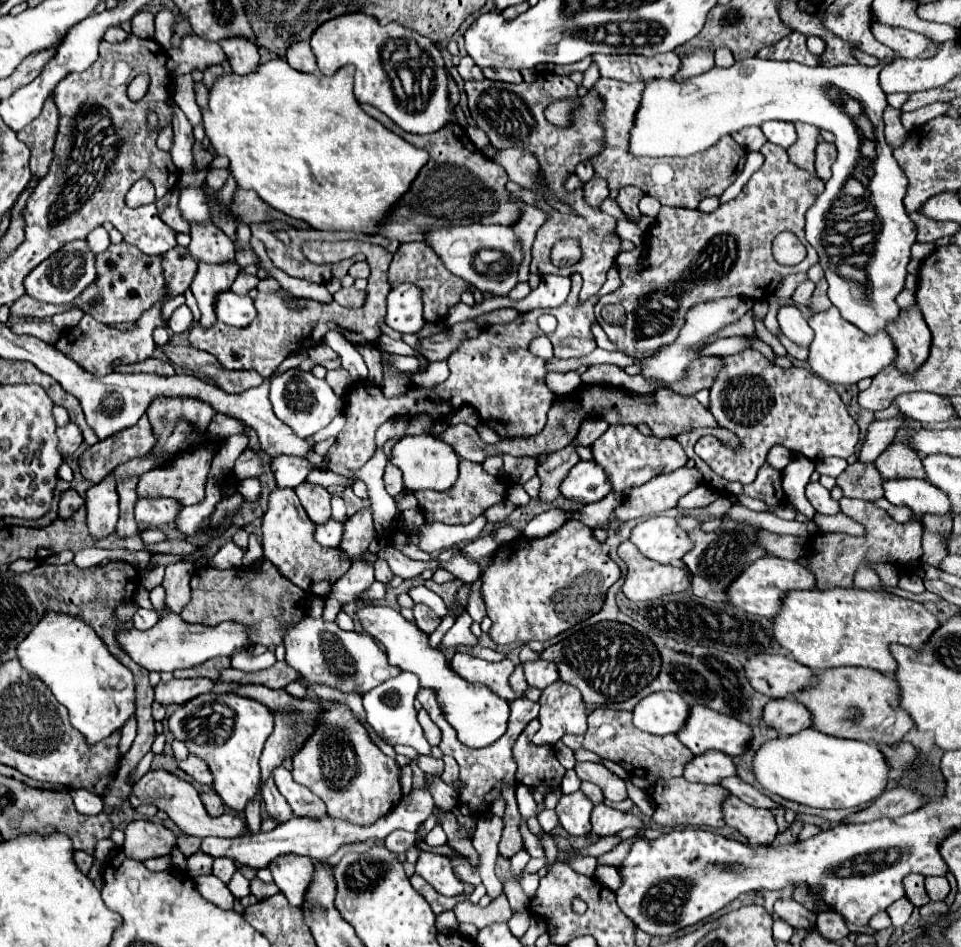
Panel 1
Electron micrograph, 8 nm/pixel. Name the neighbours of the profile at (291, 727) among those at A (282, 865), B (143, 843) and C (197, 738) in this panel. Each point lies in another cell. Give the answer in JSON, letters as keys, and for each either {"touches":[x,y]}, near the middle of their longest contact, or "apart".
{"A":"apart","B":"apart","C":{"touches":[267,709]}}

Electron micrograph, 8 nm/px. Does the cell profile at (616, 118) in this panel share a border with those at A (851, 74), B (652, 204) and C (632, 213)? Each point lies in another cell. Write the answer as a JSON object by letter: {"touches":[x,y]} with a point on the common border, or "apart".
{"A":{"touches":[653,157]},"B":{"touches":[654,198]},"C":{"touches":[634,186]}}

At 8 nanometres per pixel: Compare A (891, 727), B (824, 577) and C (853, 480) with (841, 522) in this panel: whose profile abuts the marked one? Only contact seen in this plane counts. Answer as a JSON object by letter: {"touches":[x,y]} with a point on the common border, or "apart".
{"A":"apart","B":{"touches":[845,532]},"C":"apart"}

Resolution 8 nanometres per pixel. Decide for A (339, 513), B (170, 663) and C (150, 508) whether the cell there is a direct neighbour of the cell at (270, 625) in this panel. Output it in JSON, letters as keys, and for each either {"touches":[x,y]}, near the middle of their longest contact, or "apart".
{"A":"apart","B":{"touches":[220,623]},"C":"apart"}

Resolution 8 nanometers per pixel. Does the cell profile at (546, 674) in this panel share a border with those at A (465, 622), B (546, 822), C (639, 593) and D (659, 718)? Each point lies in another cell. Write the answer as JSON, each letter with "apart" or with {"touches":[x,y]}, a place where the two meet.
{"A":"apart","B":"apart","C":"apart","D":"apart"}

